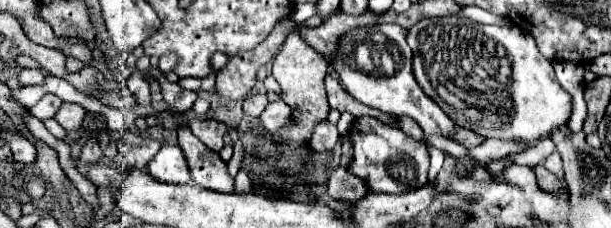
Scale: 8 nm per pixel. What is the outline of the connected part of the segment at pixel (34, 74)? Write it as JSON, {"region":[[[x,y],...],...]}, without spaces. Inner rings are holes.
{"region":[[[21,69],[17,73],[17,79],[21,85],[43,85],[45,75],[41,69]]]}

